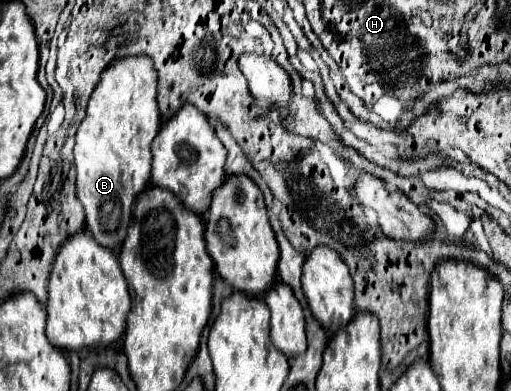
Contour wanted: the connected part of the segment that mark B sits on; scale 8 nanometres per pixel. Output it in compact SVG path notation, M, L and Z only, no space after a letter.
M119 57L103 69L75 137L77 199L83 203L87 231L111 251L119 251L131 221L131 207L151 175L151 141L159 133L157 71L151 57Z

